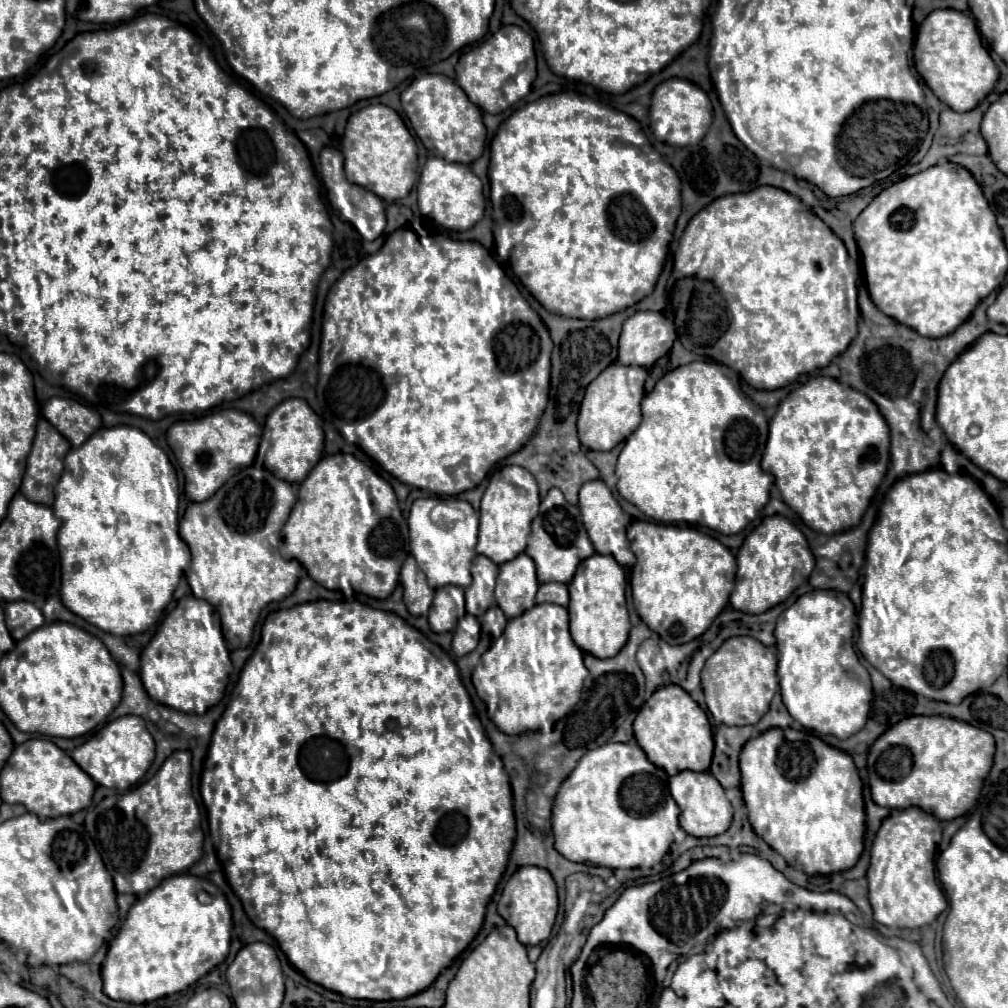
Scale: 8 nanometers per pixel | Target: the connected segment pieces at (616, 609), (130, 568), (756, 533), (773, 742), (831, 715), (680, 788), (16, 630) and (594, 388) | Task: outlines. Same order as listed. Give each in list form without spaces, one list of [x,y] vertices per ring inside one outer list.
[[[594,553],[584,563],[580,563],[574,579],[568,583],[570,589],[570,635],[574,643],[598,659],[608,659],[616,655],[630,633],[630,619],[626,609],[626,577],[622,567],[610,555]]]
[[[118,425],[118,427],[102,427],[96,435],[92,435],[92,439],[88,439],[88,443],[80,445],[78,449],[70,451],[64,459],[64,473],[56,485],[55,501],[50,509],[54,513],[54,517],[58,517],[62,521],[62,527],[58,531],[58,547],[64,553],[62,555],[62,587],[60,587],[60,597],[62,603],[76,615],[80,615],[82,619],[86,619],[88,623],[96,625],[98,629],[112,633],[112,635],[136,635],[136,633],[144,633],[148,631],[156,621],[160,611],[170,603],[172,593],[182,577],[182,573],[186,571],[186,565],[190,563],[190,551],[188,545],[180,539],[178,533],[178,481],[176,471],[168,459],[168,455],[146,435],[142,433],[142,429],[138,427],[126,427],[126,425]]]
[[[782,515],[764,517],[762,523],[746,537],[738,551],[736,585],[730,595],[730,605],[744,613],[764,613],[786,601],[814,569],[814,555],[806,537]]]
[[[768,729],[744,745],[740,755],[740,771],[750,825],[758,837],[762,837],[788,861],[788,865],[806,875],[832,875],[848,871],[858,863],[864,851],[866,811],[862,781],[848,753],[826,745],[820,737],[808,731]]]
[[[834,589],[810,591],[778,617],[774,637],[784,705],[800,725],[820,735],[848,739],[868,721],[872,681],[854,653],[854,627],[854,603],[846,593]]]
[[[682,771],[670,777],[670,793],[680,807],[680,827],[692,837],[714,837],[724,833],[732,821],[732,805],[724,795],[724,789],[712,773]]]
[[[28,601],[8,603],[4,613],[6,613],[6,627],[8,627],[12,639],[16,639],[16,641],[24,639],[28,633],[42,627],[42,623],[44,623],[42,611]]]
[[[612,363],[586,387],[578,415],[578,437],[586,449],[610,451],[640,425],[640,401],[644,397],[646,377],[648,373],[644,367],[624,367],[620,363]]]

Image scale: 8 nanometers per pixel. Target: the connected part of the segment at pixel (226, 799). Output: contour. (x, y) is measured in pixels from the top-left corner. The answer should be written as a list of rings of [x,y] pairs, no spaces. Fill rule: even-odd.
[[[324,599],[316,600],[316,603],[304,603],[298,607],[282,609],[272,613],[264,627],[262,627],[262,639],[260,645],[256,647],[254,655],[246,661],[240,679],[232,691],[232,701],[226,707],[224,715],[220,717],[220,721],[216,723],[214,735],[212,735],[212,745],[208,749],[208,757],[204,763],[204,773],[202,773],[202,783],[200,783],[201,798],[206,806],[209,819],[210,835],[214,846],[217,850],[218,861],[222,865],[222,871],[228,879],[228,883],[232,885],[234,893],[240,897],[244,913],[248,915],[248,919],[258,927],[264,929],[266,933],[270,933],[280,949],[286,953],[286,957],[290,959],[290,963],[310,981],[336,991],[344,997],[352,997],[352,999],[372,999],[372,1001],[390,1001],[390,999],[406,999],[412,997],[416,993],[422,993],[424,989],[428,989],[434,979],[440,975],[442,969],[446,969],[456,955],[460,955],[470,941],[476,937],[476,933],[482,927],[484,921],[484,913],[486,913],[486,905],[492,897],[492,893],[496,891],[496,885],[506,869],[508,863],[508,855],[512,851],[512,843],[514,843],[514,835],[516,835],[516,823],[514,823],[514,809],[512,809],[512,787],[510,787],[510,777],[504,771],[502,759],[492,751],[492,745],[484,733],[484,727],[480,723],[480,719],[476,714],[475,707],[468,695],[468,691],[464,689],[460,675],[458,675],[458,667],[454,663],[454,659],[450,659],[450,655],[436,643],[432,643],[430,639],[426,639],[418,629],[410,627],[402,617],[398,617],[396,613],[390,611],[380,611],[374,609],[360,601],[328,601]]]

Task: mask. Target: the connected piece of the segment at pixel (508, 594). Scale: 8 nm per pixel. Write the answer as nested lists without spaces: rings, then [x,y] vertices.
[[[520,553],[516,559],[500,565],[500,575],[496,583],[496,603],[508,619],[528,611],[534,605],[536,591],[536,567],[526,553]]]

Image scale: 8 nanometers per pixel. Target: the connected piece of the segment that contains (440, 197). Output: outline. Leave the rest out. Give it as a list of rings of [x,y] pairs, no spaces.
[[[430,157],[420,173],[418,181],[418,207],[420,213],[434,219],[448,231],[468,231],[484,215],[482,181],[472,173],[468,165],[448,163],[440,157]]]

